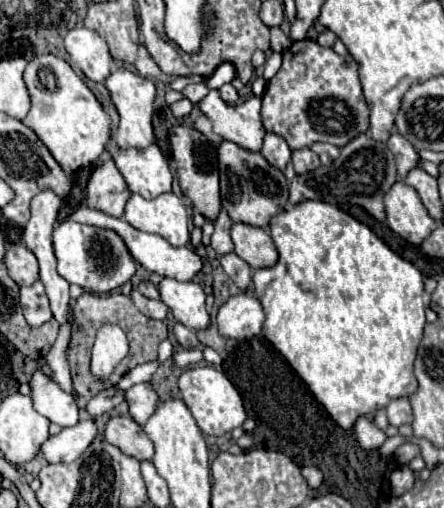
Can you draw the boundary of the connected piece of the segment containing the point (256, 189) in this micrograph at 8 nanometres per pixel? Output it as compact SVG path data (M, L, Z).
M223 140L217 146L219 180L221 180L221 208L227 210L233 222L267 228L271 216L279 214L289 198L289 184L281 170L273 168L261 152L249 152L235 142Z

